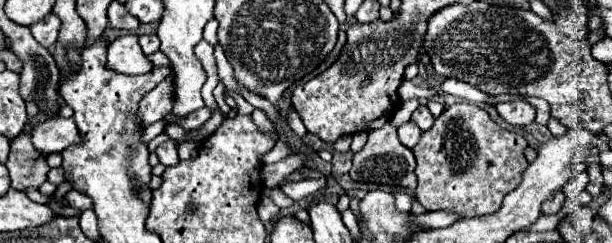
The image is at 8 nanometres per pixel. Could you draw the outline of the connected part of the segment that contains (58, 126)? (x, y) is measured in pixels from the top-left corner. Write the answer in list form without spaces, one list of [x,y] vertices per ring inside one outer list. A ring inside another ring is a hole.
[[[51,118],[33,130],[33,144],[43,154],[63,152],[79,142],[83,142],[83,138],[73,118]]]

